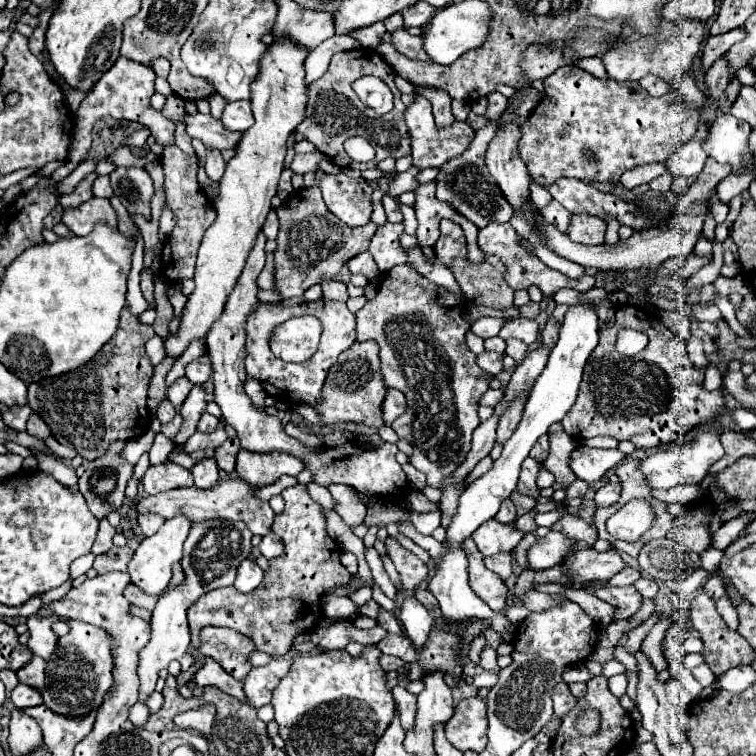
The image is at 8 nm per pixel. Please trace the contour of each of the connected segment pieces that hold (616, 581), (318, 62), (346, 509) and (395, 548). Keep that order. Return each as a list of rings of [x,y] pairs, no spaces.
[[[624,567],[620,573],[616,573],[610,581],[596,581],[596,583],[606,583],[606,585],[614,585],[614,587],[622,587],[622,585],[632,585],[636,579],[640,577],[640,573],[632,567]]]
[[[346,35],[346,37],[330,37],[326,39],[324,43],[320,43],[316,49],[312,49],[306,57],[306,85],[314,83],[316,79],[320,79],[324,73],[326,73],[326,67],[330,67],[330,59],[334,53],[338,51],[352,51],[352,49],[358,49],[360,47],[360,41]]]
[[[342,484],[331,485],[328,489],[336,502],[334,511],[344,519],[344,523],[350,527],[360,525],[365,519],[367,506],[358,499],[357,492]]]
[[[394,537],[386,539],[386,549],[388,549],[388,555],[394,561],[394,567],[400,573],[404,589],[408,593],[412,593],[414,589],[418,589],[422,583],[426,583],[430,579],[426,563],[422,563],[412,551],[404,549]]]

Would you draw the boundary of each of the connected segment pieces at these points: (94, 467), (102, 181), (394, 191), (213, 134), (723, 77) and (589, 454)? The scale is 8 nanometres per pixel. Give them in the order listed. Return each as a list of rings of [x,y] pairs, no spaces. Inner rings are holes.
[[[112,443],[106,455],[86,465],[84,475],[78,481],[80,493],[98,521],[110,511],[118,511],[124,503],[124,489],[132,475],[132,465],[118,457],[122,447],[124,443]]]
[[[99,175],[93,182],[92,192],[96,197],[109,199],[114,194],[110,186],[109,175]]]
[[[411,167],[408,171],[400,173],[389,184],[387,194],[393,198],[399,197],[406,191],[414,191],[419,187],[416,176],[421,170]]]
[[[184,115],[184,125],[186,125],[186,133],[190,137],[200,139],[208,149],[234,149],[238,139],[242,137],[242,133],[232,133],[226,131],[220,119],[214,119],[212,115]]]
[[[722,55],[706,73],[706,87],[708,87],[708,103],[718,105],[718,97],[724,93],[730,81],[730,69],[726,63],[726,55]]]
[[[576,447],[572,451],[568,463],[578,479],[582,479],[586,483],[598,483],[622,459],[624,459],[624,455],[618,449]]]

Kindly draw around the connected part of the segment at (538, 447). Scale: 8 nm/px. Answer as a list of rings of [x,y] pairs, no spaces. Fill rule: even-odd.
[[[542,435],[540,437],[540,441],[532,447],[532,459],[536,459],[536,461],[546,461],[548,459],[548,455],[550,455],[550,443],[548,443],[548,435]]]

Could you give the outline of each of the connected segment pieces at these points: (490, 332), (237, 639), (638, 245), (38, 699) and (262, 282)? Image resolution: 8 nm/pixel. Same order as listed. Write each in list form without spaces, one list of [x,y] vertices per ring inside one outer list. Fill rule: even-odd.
[[[482,317],[478,319],[474,325],[472,325],[472,331],[482,337],[482,339],[488,339],[488,337],[496,337],[498,331],[502,327],[502,319],[500,317]]]
[[[204,627],[202,629],[202,655],[210,655],[216,659],[224,671],[234,675],[238,681],[244,681],[250,671],[248,657],[254,653],[254,643],[244,635],[222,629],[222,627]]]
[[[708,159],[706,165],[704,165],[704,169],[702,169],[702,173],[688,187],[688,191],[682,193],[682,195],[678,195],[678,201],[675,203],[678,211],[676,211],[676,215],[672,215],[670,223],[666,223],[666,225],[662,225],[662,227],[656,229],[636,231],[630,239],[618,241],[616,245],[606,245],[604,243],[604,245],[590,245],[590,247],[586,247],[586,245],[574,243],[574,241],[568,239],[566,233],[558,231],[552,223],[546,223],[542,219],[542,215],[540,215],[540,211],[536,211],[538,213],[538,231],[542,235],[544,245],[550,251],[554,251],[556,255],[560,255],[560,257],[564,257],[564,259],[568,259],[572,263],[578,263],[582,267],[596,267],[598,271],[612,271],[612,273],[614,271],[640,271],[640,269],[648,269],[650,271],[650,269],[656,269],[660,263],[664,263],[670,257],[676,257],[676,255],[684,255],[686,257],[690,255],[692,247],[698,241],[702,225],[704,225],[702,213],[694,213],[692,203],[698,203],[698,201],[706,199],[706,207],[708,207],[710,193],[714,193],[716,183],[720,179],[724,179],[728,173],[730,173],[730,167],[726,167],[726,165],[722,167],[714,159]]]
[[[22,683],[10,693],[10,699],[12,699],[14,707],[18,707],[18,709],[36,707],[36,705],[42,703],[42,695],[34,687],[28,687],[28,685],[22,685]]]
[[[272,253],[266,255],[266,265],[258,277],[258,285],[262,289],[274,289],[274,255]]]

